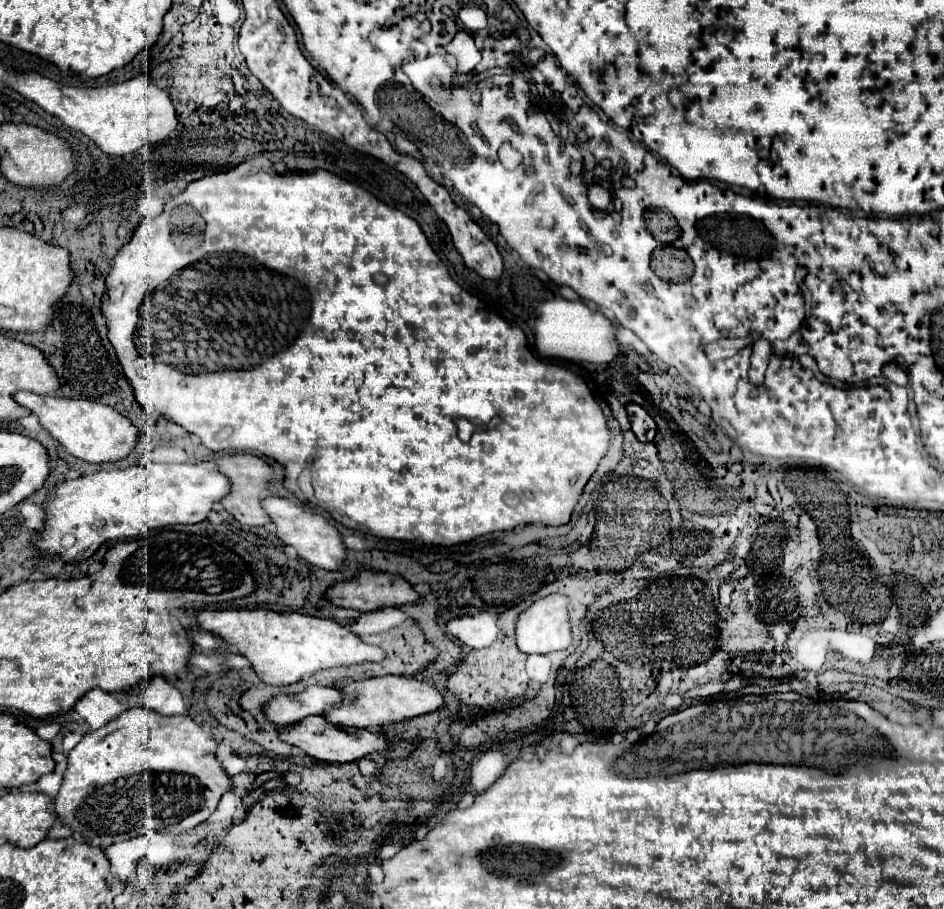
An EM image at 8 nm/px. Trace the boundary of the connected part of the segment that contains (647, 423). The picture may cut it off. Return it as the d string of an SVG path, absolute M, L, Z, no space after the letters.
M629 403L627 405L627 413L629 413L631 427L633 427L633 433L637 435L637 439L643 441L643 443L653 441L655 433L657 433L657 425L651 419L651 415L637 403Z

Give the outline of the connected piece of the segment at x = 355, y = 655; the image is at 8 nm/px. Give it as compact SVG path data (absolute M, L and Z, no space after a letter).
M231 609L231 611L199 611L197 623L211 633L223 637L231 649L247 657L257 675L275 687L299 683L303 677L319 669L349 667L361 663L377 663L385 659L385 651L377 645L361 641L335 619L311 617L303 613L273 613L265 609Z

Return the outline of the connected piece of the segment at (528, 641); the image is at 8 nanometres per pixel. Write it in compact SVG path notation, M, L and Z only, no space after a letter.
M553 593L545 599L535 601L527 611L519 615L517 621L517 647L523 653L551 653L551 651L563 651L573 643L573 631L569 621L569 597L561 593Z

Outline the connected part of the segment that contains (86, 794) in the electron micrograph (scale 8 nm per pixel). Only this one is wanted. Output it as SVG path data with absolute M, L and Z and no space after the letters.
M133 707L125 713L121 713L117 719L109 721L105 727L97 729L97 731L91 731L87 733L71 751L69 751L69 767L65 771L65 779L63 779L63 785L55 797L55 813L59 815L59 821L69 825L75 833L81 833L83 837L87 839L95 839L99 837L99 845L101 847L109 847L113 845L115 841L121 841L121 839L131 839L131 837L137 837L137 835L145 835L145 833L153 833L153 831L165 831L167 827L173 827L173 825L179 825L179 827L195 827L203 821L207 821L207 817L211 817L217 809L217 803L221 799L223 793L231 791L231 777L229 773L223 769L221 761L217 759L215 755L217 751L217 741L213 739L213 735L209 731L203 729L203 725L195 723L189 715L175 715L175 717L165 717L165 715L159 715L147 707Z

